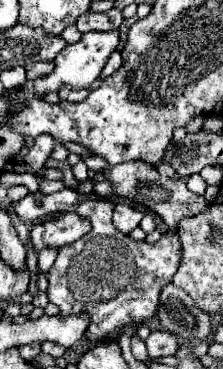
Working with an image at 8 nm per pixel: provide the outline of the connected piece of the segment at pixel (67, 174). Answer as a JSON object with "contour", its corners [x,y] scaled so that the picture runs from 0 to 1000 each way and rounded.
{"contour":[[[220,428],[197,450],[206,455],[242,455],[274,463],[296,507],[341,509],[341,504],[359,504],[359,488],[341,488],[341,477],[332,477],[332,466],[323,466],[323,450],[314,450],[305,439],[260,439],[256,434]]]}

